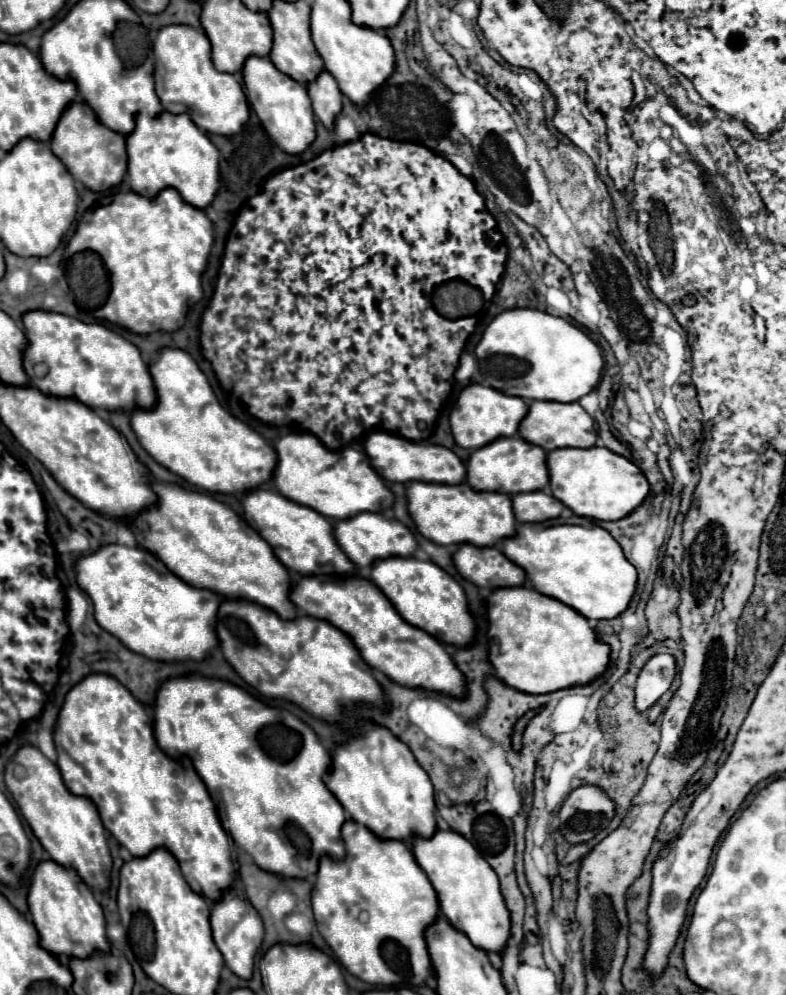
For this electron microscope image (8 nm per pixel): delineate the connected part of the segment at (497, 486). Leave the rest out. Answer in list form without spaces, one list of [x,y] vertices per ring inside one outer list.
[[[519,435],[497,439],[471,453],[467,463],[467,483],[479,491],[497,491],[505,495],[545,489],[549,485],[547,451],[523,441]]]

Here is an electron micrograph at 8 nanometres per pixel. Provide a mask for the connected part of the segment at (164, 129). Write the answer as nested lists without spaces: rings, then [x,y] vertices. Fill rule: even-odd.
[[[163,111],[159,117],[137,117],[135,131],[127,135],[127,155],[129,155],[129,185],[135,193],[153,199],[161,189],[173,187],[179,195],[197,209],[207,209],[219,191],[219,151],[209,141],[209,137],[197,129],[197,125],[183,113],[173,115]]]

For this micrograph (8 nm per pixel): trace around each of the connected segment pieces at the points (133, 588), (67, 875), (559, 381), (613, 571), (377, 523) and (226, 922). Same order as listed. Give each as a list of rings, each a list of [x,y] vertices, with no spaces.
[[[105,545],[99,551],[77,561],[77,583],[91,597],[97,623],[117,637],[133,653],[145,655],[153,661],[203,661],[211,649],[219,645],[217,639],[217,609],[221,597],[207,589],[195,589],[167,569],[167,565],[149,551],[125,545]]]
[[[43,861],[35,869],[27,895],[33,923],[41,935],[41,945],[53,955],[87,959],[95,951],[109,951],[109,939],[105,929],[105,915],[101,905],[95,901],[91,889],[69,869],[55,861]]]
[[[509,309],[499,313],[485,329],[479,345],[475,347],[479,359],[479,369],[483,373],[485,385],[503,391],[507,395],[517,395],[523,399],[541,399],[541,401],[559,401],[571,403],[593,391],[601,379],[603,357],[599,347],[575,325],[561,317],[537,309]]]
[[[551,519],[535,525],[519,525],[517,535],[503,541],[503,553],[523,567],[527,571],[527,579],[533,583],[533,587],[547,595],[563,601],[565,605],[571,605],[575,611],[579,611],[587,619],[613,619],[621,615],[635,593],[637,587],[637,569],[625,559],[621,545],[613,539],[609,531],[605,531],[599,525],[569,525],[563,519]]]
[[[359,513],[345,521],[337,521],[335,539],[341,545],[341,549],[347,553],[347,557],[361,569],[371,567],[377,559],[413,557],[413,553],[417,551],[417,541],[413,533],[397,519],[389,519],[381,513]]]
[[[225,891],[221,901],[215,903],[213,913],[211,913],[211,927],[213,927],[213,939],[215,945],[219,947],[225,965],[241,979],[251,979],[253,975],[253,965],[255,965],[255,955],[263,943],[263,921],[255,907],[243,899],[237,897],[235,891]]]

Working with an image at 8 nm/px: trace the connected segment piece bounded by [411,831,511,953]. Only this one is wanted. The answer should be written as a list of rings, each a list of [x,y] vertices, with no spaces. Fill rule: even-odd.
[[[437,831],[431,839],[411,841],[419,867],[437,891],[443,917],[485,953],[501,953],[511,937],[511,913],[499,889],[499,877],[475,847],[459,833]]]

